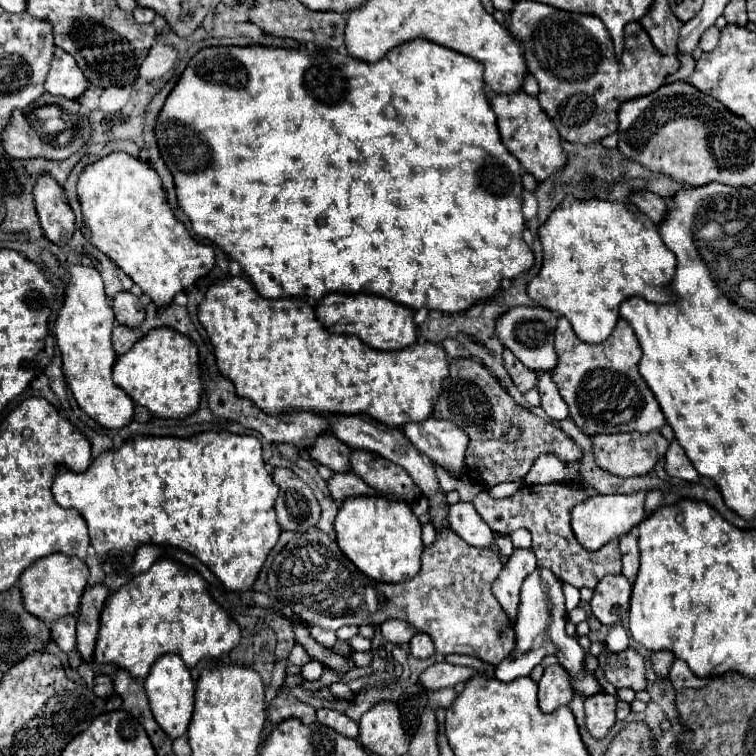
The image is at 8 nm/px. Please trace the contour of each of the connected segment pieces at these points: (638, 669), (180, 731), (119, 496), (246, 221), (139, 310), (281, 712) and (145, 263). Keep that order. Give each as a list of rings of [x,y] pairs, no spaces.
[[[605,645],[599,653],[599,665],[605,669],[605,677],[609,683],[613,683],[615,689],[629,687],[633,691],[645,691],[645,659],[633,647],[613,653]]]
[[[167,653],[155,661],[155,665],[149,671],[149,677],[145,679],[145,691],[149,697],[151,711],[155,715],[155,721],[161,725],[161,729],[171,737],[179,739],[187,733],[191,715],[193,715],[193,695],[195,695],[195,683],[191,679],[191,671],[181,661],[179,655]]]
[[[209,431],[209,433],[199,433],[193,435],[189,439],[177,439],[177,437],[133,437],[129,441],[125,441],[121,445],[121,449],[117,451],[105,451],[103,455],[99,455],[97,459],[93,459],[91,467],[85,473],[73,473],[69,469],[61,469],[61,473],[55,477],[53,483],[53,497],[61,507],[73,507],[77,509],[87,525],[89,525],[89,535],[91,535],[91,545],[95,549],[95,553],[105,559],[109,555],[113,555],[121,565],[131,565],[131,559],[137,551],[139,545],[167,545],[167,547],[175,547],[181,551],[187,551],[189,555],[197,557],[201,563],[205,563],[211,573],[215,573],[215,577],[225,585],[227,591],[249,591],[269,555],[269,551],[275,547],[275,543],[279,541],[281,535],[281,527],[277,523],[277,515],[275,515],[275,499],[277,499],[279,487],[273,483],[271,475],[265,469],[263,457],[261,457],[261,443],[257,437],[251,435],[235,435],[229,431]]]
[[[413,39],[391,49],[385,59],[373,65],[345,55],[341,55],[339,65],[333,65],[325,57],[313,57],[309,51],[297,49],[257,45],[205,47],[189,61],[189,67],[165,101],[155,129],[157,143],[175,177],[179,207],[193,221],[193,231],[239,261],[263,297],[313,297],[319,301],[329,293],[369,293],[393,299],[415,311],[425,307],[455,315],[491,299],[503,279],[513,279],[533,267],[533,251],[523,241],[521,163],[515,161],[499,137],[495,113],[485,93],[483,71],[475,59],[423,39]]]
[[[121,291],[121,293],[115,295],[113,311],[115,311],[117,323],[127,325],[131,329],[139,327],[143,323],[143,319],[145,319],[145,307],[143,307],[141,299],[135,297],[129,291]]]
[[[281,693],[269,707],[269,719],[273,725],[279,725],[285,719],[299,719],[303,725],[311,725],[315,721],[315,709],[287,693]]]
[[[111,153],[85,167],[77,183],[83,209],[81,233],[157,305],[167,307],[175,295],[191,287],[215,267],[211,245],[195,241],[185,225],[173,215],[157,171],[127,153]]]

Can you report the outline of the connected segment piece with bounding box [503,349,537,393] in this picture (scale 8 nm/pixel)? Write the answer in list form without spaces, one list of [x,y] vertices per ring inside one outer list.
[[[505,349],[505,353],[503,353],[503,361],[505,361],[505,367],[507,367],[513,383],[517,385],[517,389],[521,393],[527,393],[529,389],[533,389],[537,385],[537,373],[527,369],[509,349]]]

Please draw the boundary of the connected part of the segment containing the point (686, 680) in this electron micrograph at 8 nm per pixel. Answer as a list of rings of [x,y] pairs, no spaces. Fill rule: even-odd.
[[[675,659],[673,661],[673,667],[669,671],[669,679],[673,683],[673,687],[679,691],[679,689],[687,689],[687,687],[705,687],[709,683],[709,679],[699,679],[691,673],[689,665],[683,661],[683,659]]]

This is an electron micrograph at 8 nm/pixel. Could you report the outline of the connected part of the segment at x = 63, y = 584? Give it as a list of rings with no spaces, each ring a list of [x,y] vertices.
[[[51,553],[35,561],[31,567],[27,567],[17,585],[23,593],[23,603],[29,609],[29,613],[43,619],[45,623],[53,623],[59,617],[77,613],[81,595],[87,587],[87,577],[89,577],[89,567],[85,561],[63,553]]]

